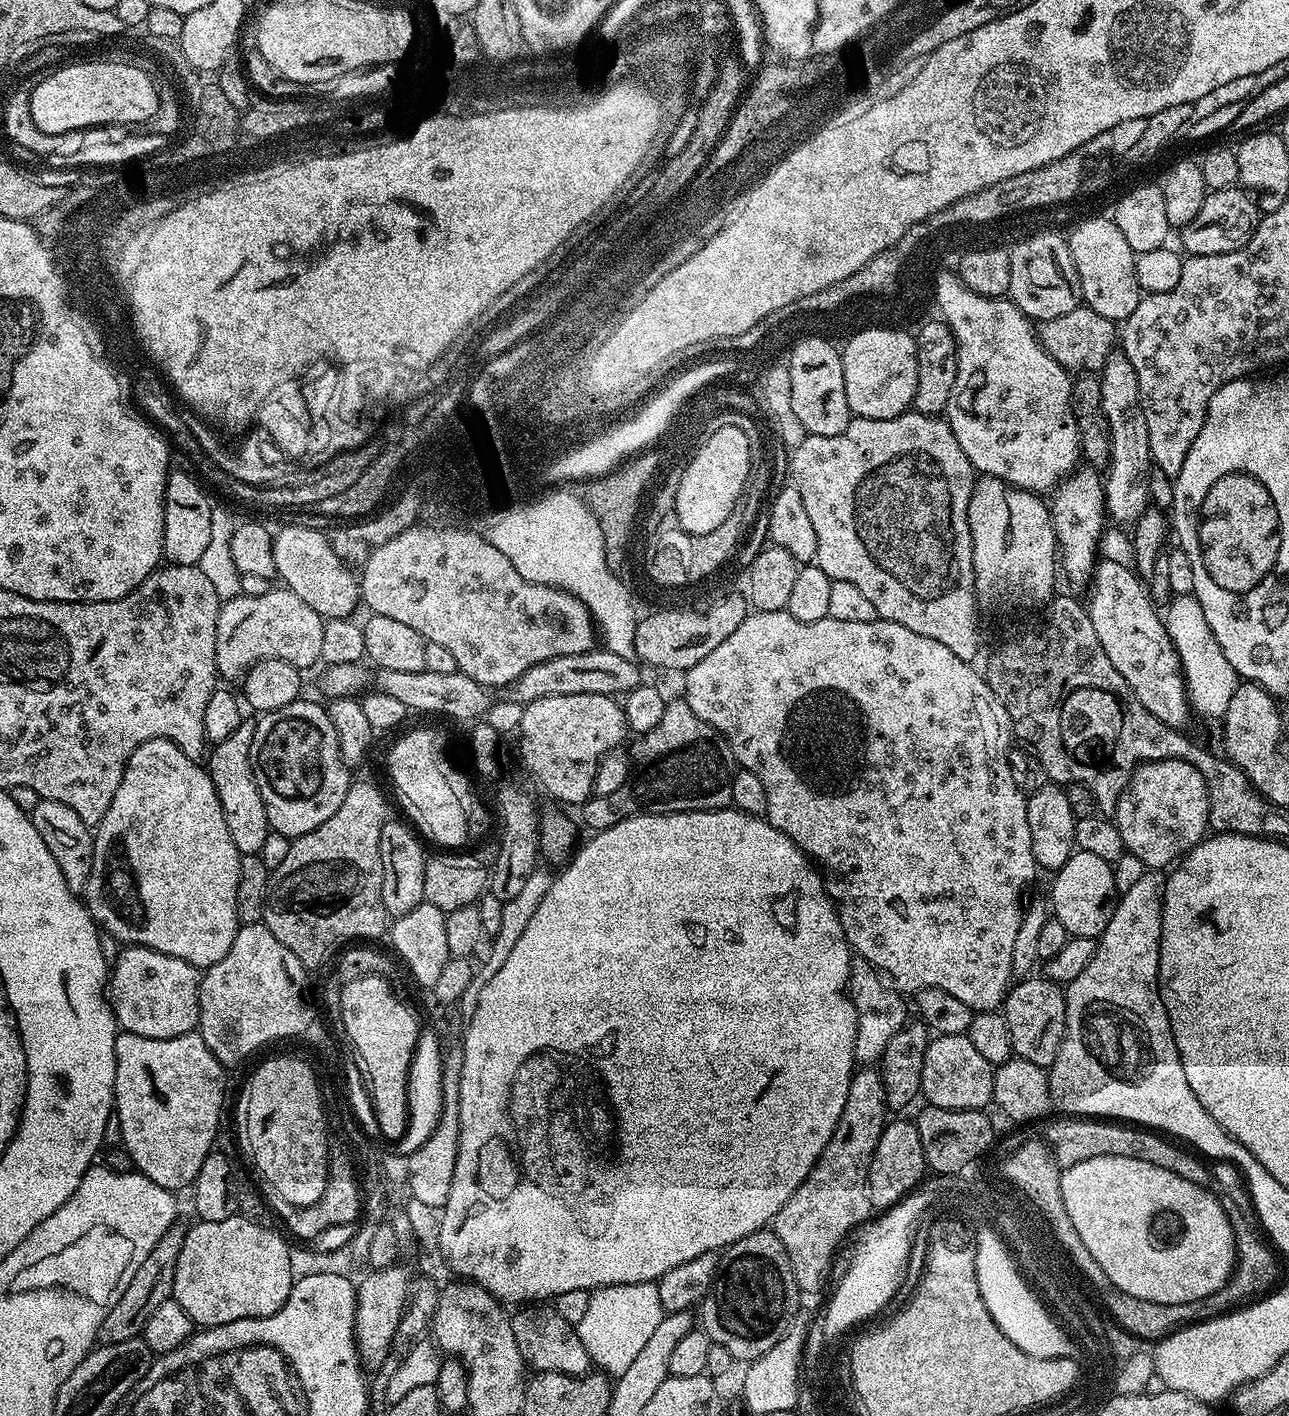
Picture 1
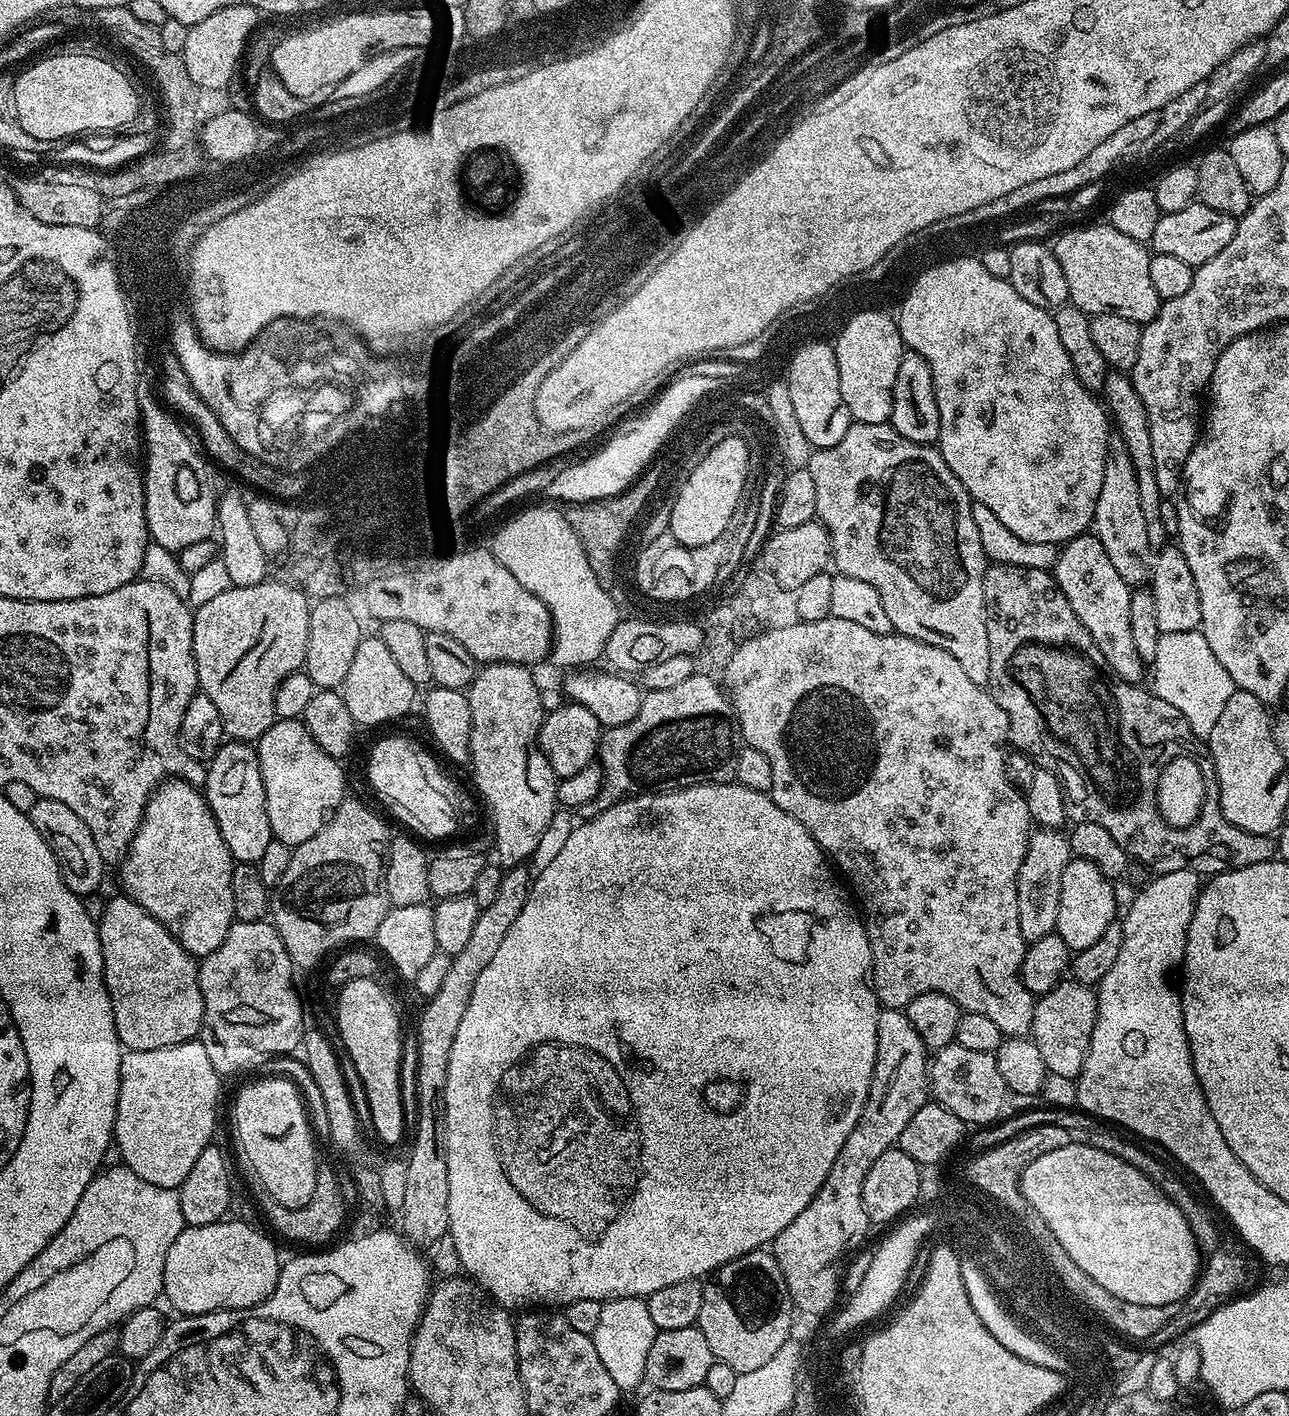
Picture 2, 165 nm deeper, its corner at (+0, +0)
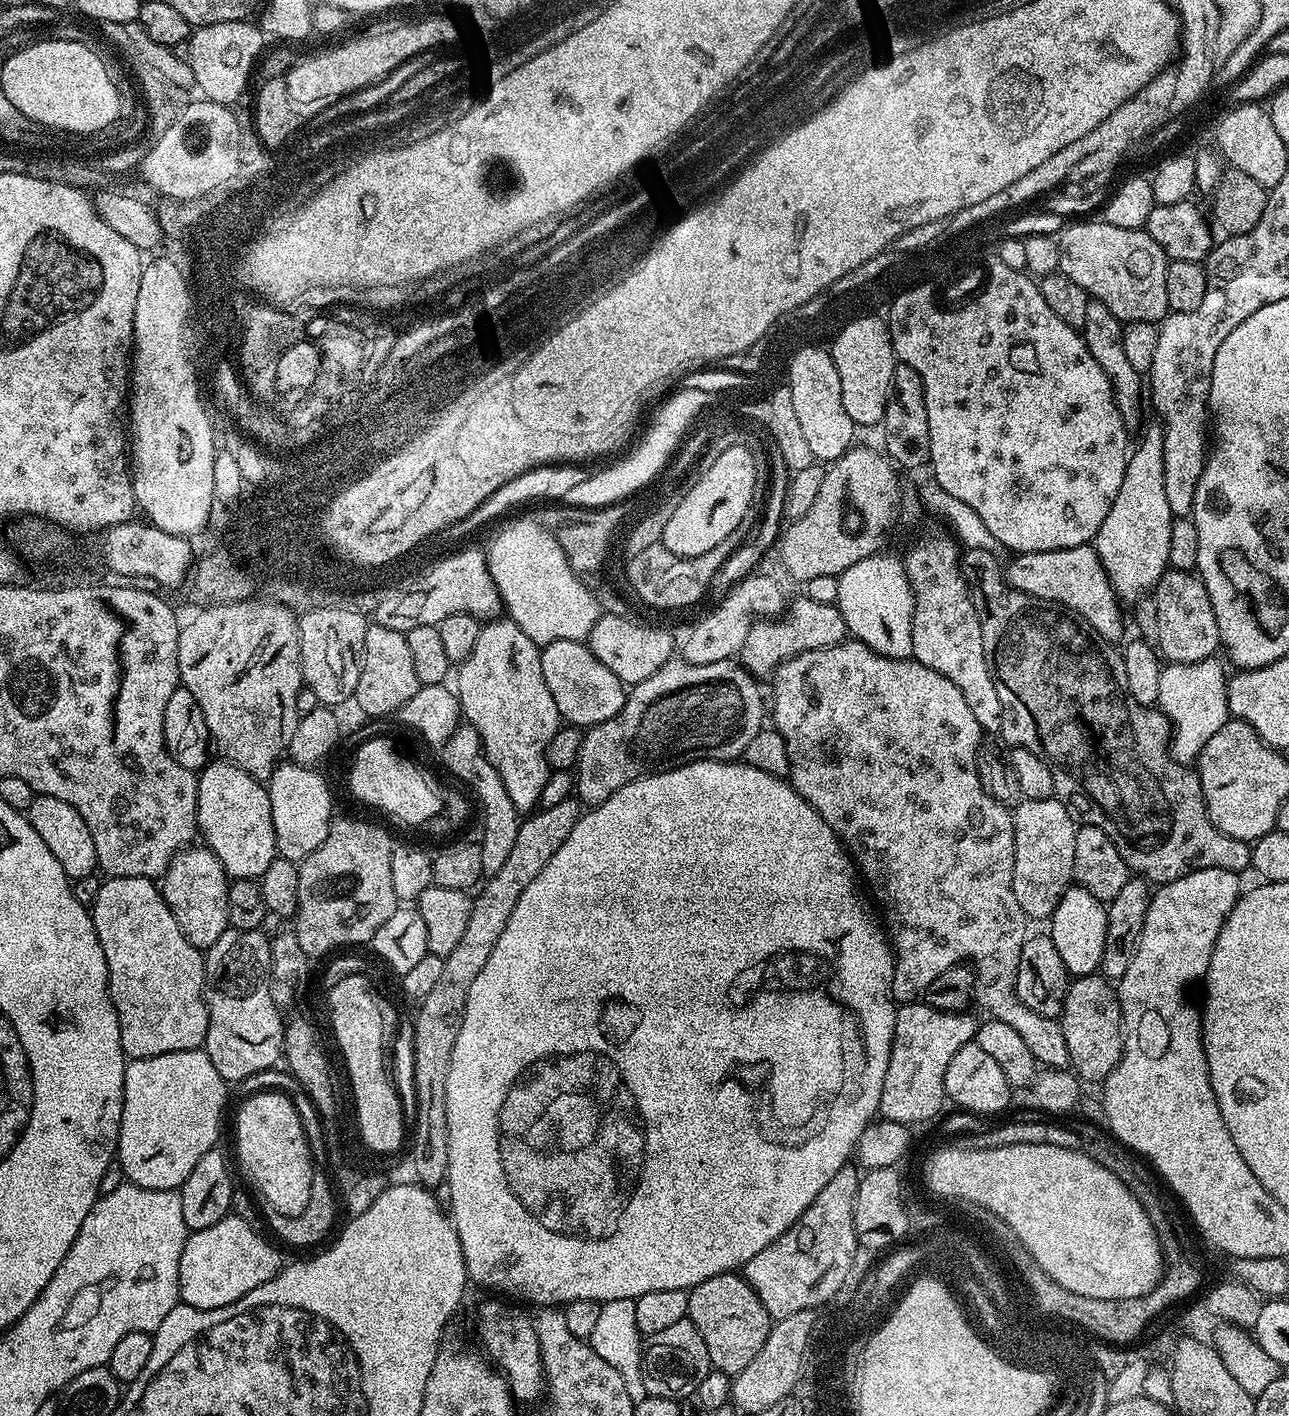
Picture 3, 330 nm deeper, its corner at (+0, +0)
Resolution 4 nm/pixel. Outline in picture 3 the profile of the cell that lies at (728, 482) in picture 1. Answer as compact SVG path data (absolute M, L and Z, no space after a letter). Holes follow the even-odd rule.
M732 446L711 463L708 471L701 474L675 507L666 524L662 537L666 550L679 556L706 554L706 550L714 550L722 538L727 538L739 524L745 523L753 511L751 498L758 487L755 458L746 446Z

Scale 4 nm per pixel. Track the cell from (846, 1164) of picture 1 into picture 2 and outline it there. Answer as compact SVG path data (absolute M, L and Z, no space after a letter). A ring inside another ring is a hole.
M881 1007L878 1054L866 1106L854 1130L850 1130L850 1138L846 1138L842 1150L838 1150L838 1158L834 1158L826 1182L822 1182L818 1194L810 1198L810 1206L806 1206L806 1210L802 1210L802 1214L798 1214L798 1218L794 1218L794 1222L790 1222L790 1226L786 1226L786 1230L782 1230L770 1245L770 1251L782 1270L782 1278L786 1278L797 1313L820 1316L837 1307L844 1259L867 1238L870 1229L866 1206L862 1206L862 1182L866 1182L866 1174L870 1166L874 1166L874 1161L897 1143L910 1118L921 1106L929 1103L929 1067L930 1049L922 1042L918 1030L914 1030L907 1011Z

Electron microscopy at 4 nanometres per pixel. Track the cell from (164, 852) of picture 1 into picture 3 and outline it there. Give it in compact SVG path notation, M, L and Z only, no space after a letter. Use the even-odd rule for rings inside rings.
M189 846L176 853L162 877L164 900L170 906L182 934L195 948L207 950L222 938L230 925L226 910L226 894L230 877L218 862L218 858L206 846Z

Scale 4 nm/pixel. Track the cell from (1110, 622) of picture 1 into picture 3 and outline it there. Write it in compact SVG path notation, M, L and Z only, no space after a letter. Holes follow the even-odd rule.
M1092 544L1074 546L1066 550L1046 550L1045 552L1022 552L1011 557L1012 561L1006 564L1006 575L1008 585L1011 588L1022 590L1034 598L1049 600L1055 604L1060 604L1076 616L1081 616L1089 624L1102 640L1109 642L1123 641L1124 636L1124 616L1120 613L1121 601L1117 600L1116 593L1113 592L1110 582L1106 578L1106 570L1098 558L1095 547Z

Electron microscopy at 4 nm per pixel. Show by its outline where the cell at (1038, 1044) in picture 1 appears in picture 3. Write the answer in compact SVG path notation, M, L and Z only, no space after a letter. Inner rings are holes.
M1099 974L1077 976L1069 983L1064 999L1064 1010L1058 1017L1062 1034L1066 1034L1066 1046L1072 1059L1070 1068L1081 1081L1096 1080L1102 1082L1118 1066L1124 1053L1124 1019L1120 1016L1120 997L1117 989Z

